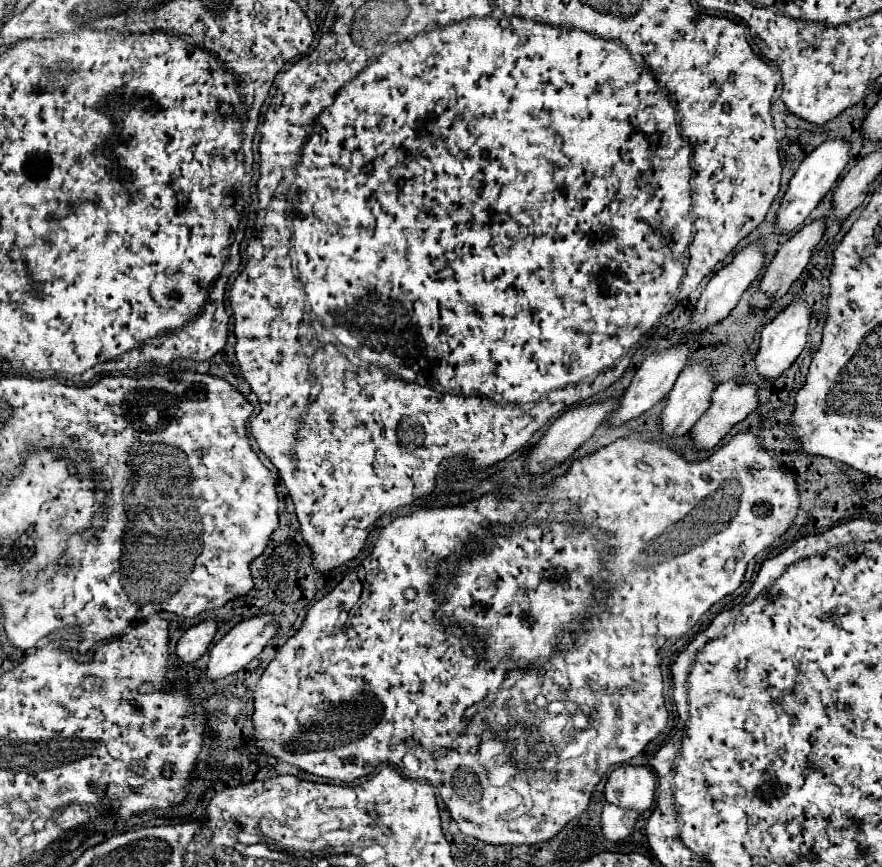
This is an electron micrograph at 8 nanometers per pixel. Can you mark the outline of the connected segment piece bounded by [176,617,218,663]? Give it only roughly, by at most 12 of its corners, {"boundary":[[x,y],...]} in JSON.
{"boundary":[[218,621],[190,627],[176,645],[184,663],[200,659],[208,651]]}

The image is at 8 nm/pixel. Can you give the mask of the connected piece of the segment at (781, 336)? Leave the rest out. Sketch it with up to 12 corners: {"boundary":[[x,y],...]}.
{"boundary":[[798,295],[764,327],[754,357],[774,379],[806,345],[810,311]]}

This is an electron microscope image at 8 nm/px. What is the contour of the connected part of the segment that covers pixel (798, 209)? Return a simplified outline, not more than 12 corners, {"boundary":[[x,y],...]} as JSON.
{"boundary":[[830,139],[790,179],[776,227],[798,229],[848,165],[852,143]]}

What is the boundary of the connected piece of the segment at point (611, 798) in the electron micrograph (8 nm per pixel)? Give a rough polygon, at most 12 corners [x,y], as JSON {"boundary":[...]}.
{"boundary":[[620,765],[606,781],[608,803],[646,811],[654,773]]}

